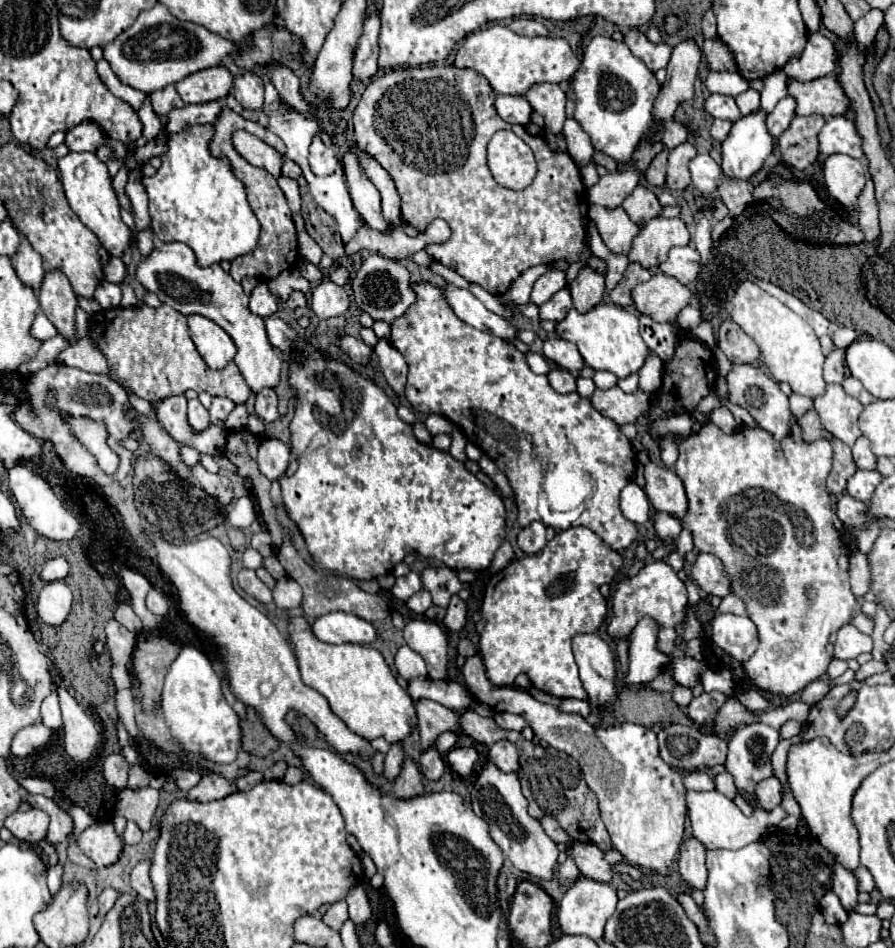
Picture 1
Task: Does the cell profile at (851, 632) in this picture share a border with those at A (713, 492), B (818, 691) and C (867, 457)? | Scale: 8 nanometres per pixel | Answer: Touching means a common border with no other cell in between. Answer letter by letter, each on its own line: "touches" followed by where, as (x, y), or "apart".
A: touches (843, 624)
B: apart
C: apart

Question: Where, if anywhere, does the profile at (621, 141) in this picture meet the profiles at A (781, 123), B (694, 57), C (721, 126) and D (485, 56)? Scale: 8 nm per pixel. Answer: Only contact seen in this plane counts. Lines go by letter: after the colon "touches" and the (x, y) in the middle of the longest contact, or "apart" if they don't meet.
A: apart
B: touches (652, 106)
C: apart
D: touches (576, 70)

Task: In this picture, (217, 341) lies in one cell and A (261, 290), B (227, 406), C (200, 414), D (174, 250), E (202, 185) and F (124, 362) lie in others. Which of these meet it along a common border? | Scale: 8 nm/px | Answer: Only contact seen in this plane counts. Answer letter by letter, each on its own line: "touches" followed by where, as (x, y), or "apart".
A: apart
B: apart
C: apart
D: touches (221, 327)
E: apart
F: touches (198, 351)

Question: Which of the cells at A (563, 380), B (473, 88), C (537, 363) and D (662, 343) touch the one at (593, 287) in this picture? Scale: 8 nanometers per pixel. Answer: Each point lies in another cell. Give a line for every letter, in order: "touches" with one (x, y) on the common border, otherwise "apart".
A: apart
B: touches (594, 270)
C: apart
D: apart

